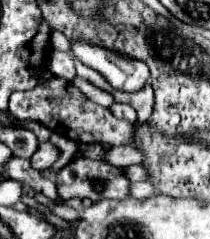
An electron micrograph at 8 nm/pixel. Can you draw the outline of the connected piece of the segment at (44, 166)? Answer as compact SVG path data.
M46 140L46 142L40 142L38 144L38 150L34 152L34 156L32 156L32 168L36 168L36 170L48 170L58 158L60 158L60 148L56 146L56 144L52 144L50 140Z

